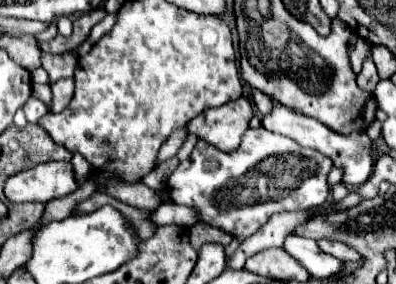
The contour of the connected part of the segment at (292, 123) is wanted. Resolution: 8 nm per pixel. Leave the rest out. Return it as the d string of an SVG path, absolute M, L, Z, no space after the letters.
M274 102L270 114L262 116L260 122L270 132L276 132L276 134L282 134L282 136L290 136L294 142L298 142L302 146L310 146L310 148L314 148L314 150L330 156L332 162L334 162L334 166L344 168L342 182L346 186L350 186L350 188L362 186L368 180L368 176L372 174L372 168L374 168L374 160L370 156L372 142L366 136L366 132L354 132L350 136L342 136L338 132L330 132L330 128L326 128L322 122L318 122L314 118L308 118L308 116L302 116L300 112L294 112L290 108L284 108L278 102Z

